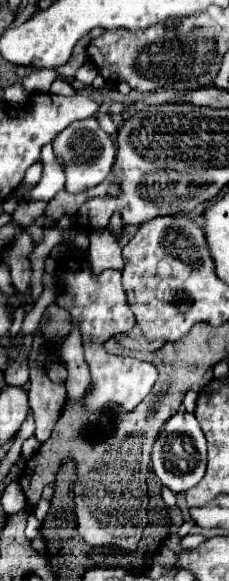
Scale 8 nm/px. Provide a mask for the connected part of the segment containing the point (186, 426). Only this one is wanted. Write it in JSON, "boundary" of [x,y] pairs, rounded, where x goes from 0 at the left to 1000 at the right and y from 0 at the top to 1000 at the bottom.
{"boundary":[[[782,707],[764,711],[721,731],[712,745],[686,752],[659,780],[659,800],[686,821],[703,824],[712,835],[729,835],[755,849],[817,845],[852,838],[886,818],[895,818],[895,797],[904,797],[904,766],[895,766],[895,749],[852,721],[843,711]]]}

